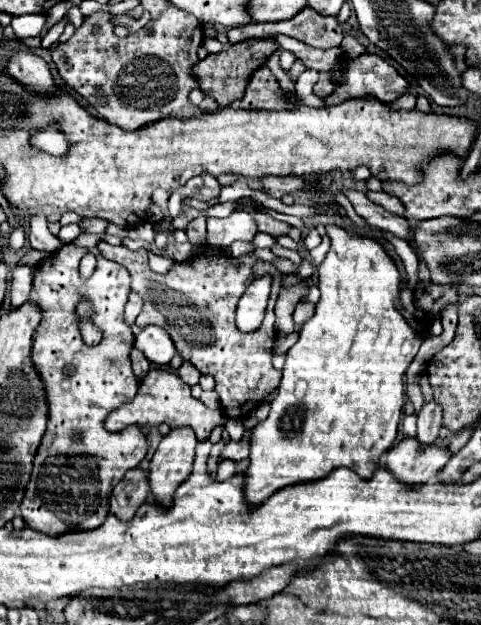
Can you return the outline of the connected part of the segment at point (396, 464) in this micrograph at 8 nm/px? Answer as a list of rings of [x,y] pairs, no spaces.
[[[402,438],[398,446],[382,454],[382,466],[390,468],[406,484],[430,484],[450,460],[448,446],[420,444],[418,438]]]

